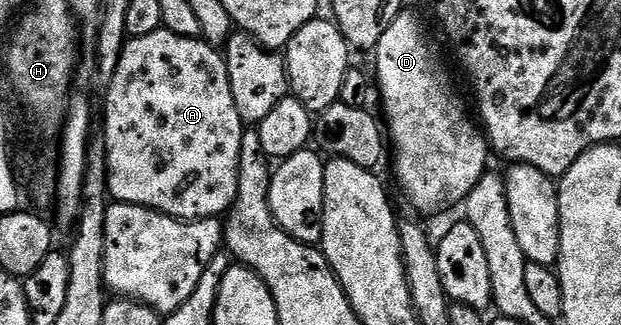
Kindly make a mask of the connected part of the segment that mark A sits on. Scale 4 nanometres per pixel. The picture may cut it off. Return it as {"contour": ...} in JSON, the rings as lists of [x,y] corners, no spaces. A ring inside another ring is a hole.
{"contour":[[[163,28],[150,32],[150,36],[129,38],[124,44],[122,60],[118,60],[118,72],[114,72],[114,80],[108,93],[103,95],[102,102],[104,102],[102,141],[104,151],[108,153],[108,193],[115,201],[125,202],[131,206],[145,206],[148,210],[156,210],[171,218],[179,218],[182,222],[198,222],[205,218],[219,219],[227,215],[232,205],[236,203],[236,193],[240,187],[240,153],[246,125],[239,118],[235,108],[225,55],[217,47],[208,45],[201,37],[178,36]]]}

